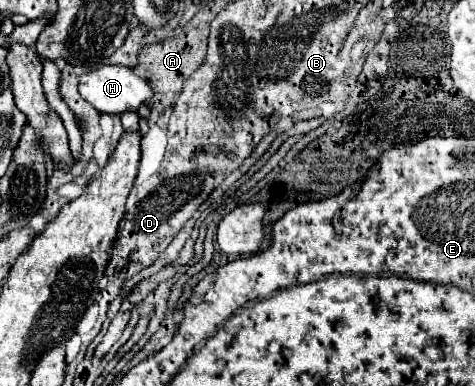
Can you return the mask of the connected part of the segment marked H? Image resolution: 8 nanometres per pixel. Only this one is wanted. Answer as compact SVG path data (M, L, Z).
M101 65L99 69L93 69L85 73L79 79L79 93L81 97L91 103L99 113L109 113L109 115L119 115L123 111L137 111L141 103L151 103L153 91L149 83L133 73L129 67L121 65Z

